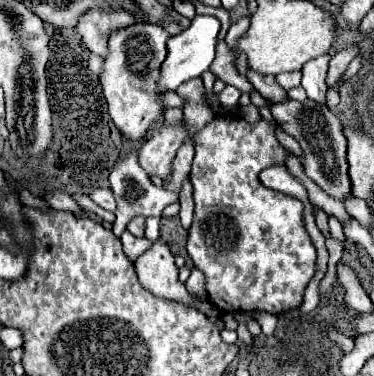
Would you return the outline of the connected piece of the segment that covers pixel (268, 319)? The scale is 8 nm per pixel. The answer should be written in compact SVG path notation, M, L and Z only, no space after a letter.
M269 312L259 314L257 322L259 322L259 326L261 326L263 334L267 334L267 336L269 336L269 334L273 334L273 330L275 330L275 326L277 326L277 318L275 318L273 314L269 314Z

